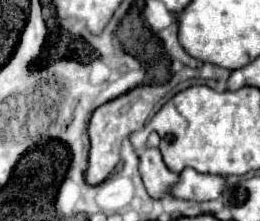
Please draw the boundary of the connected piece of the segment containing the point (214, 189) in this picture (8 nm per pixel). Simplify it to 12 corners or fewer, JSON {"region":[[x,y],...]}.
{"region":[[183,169],[169,193],[189,201],[217,199],[225,189],[219,175]]}

